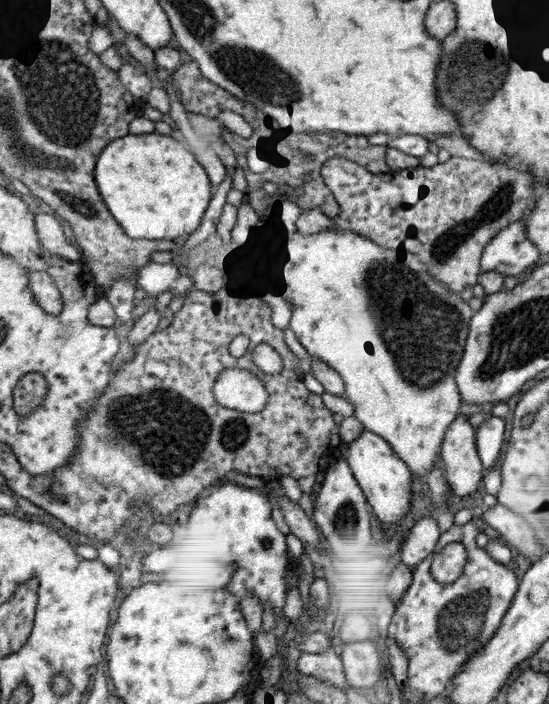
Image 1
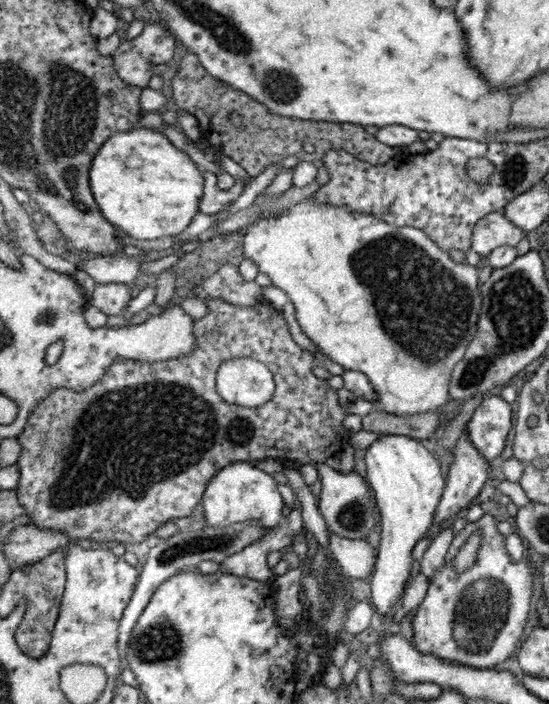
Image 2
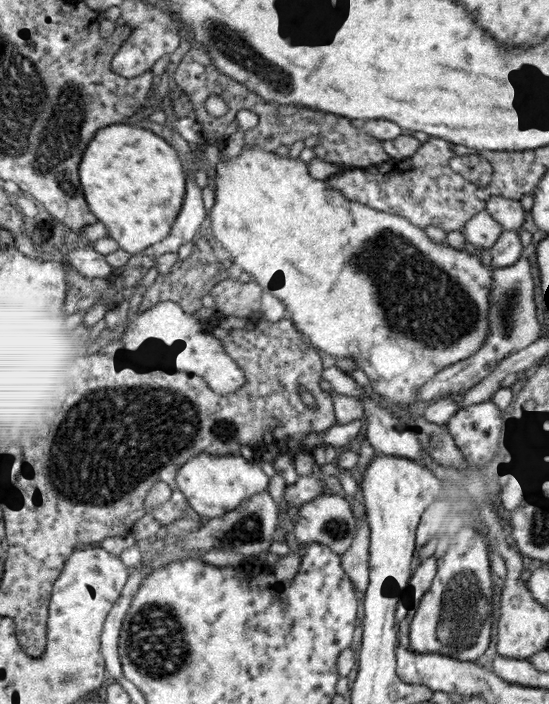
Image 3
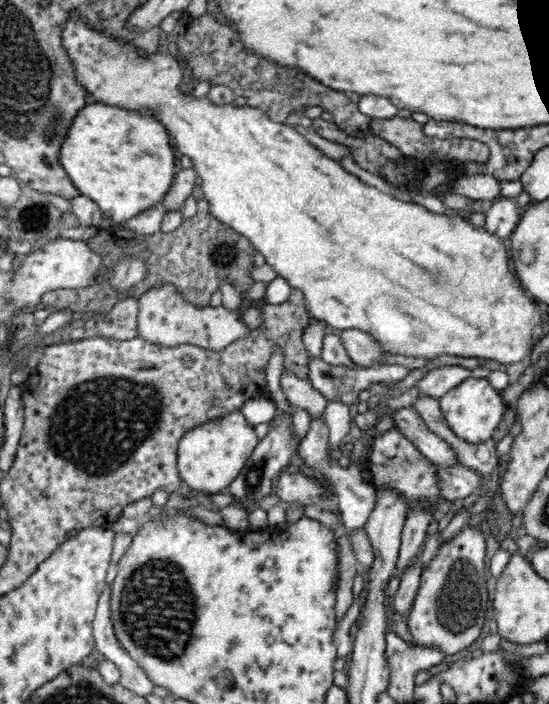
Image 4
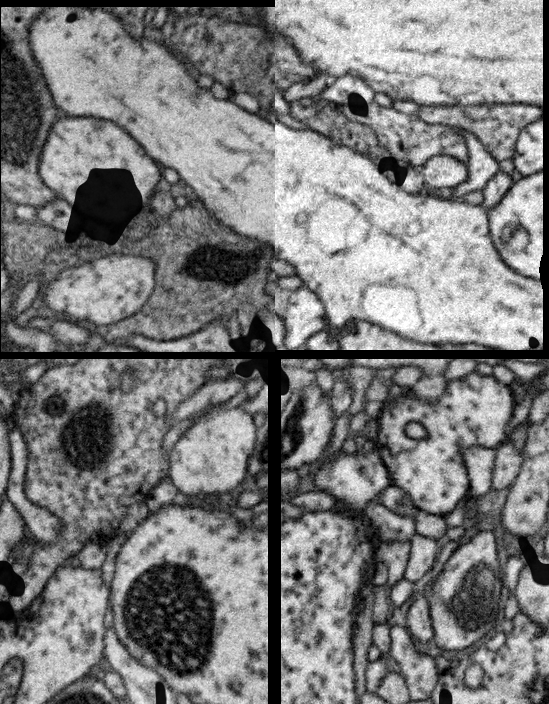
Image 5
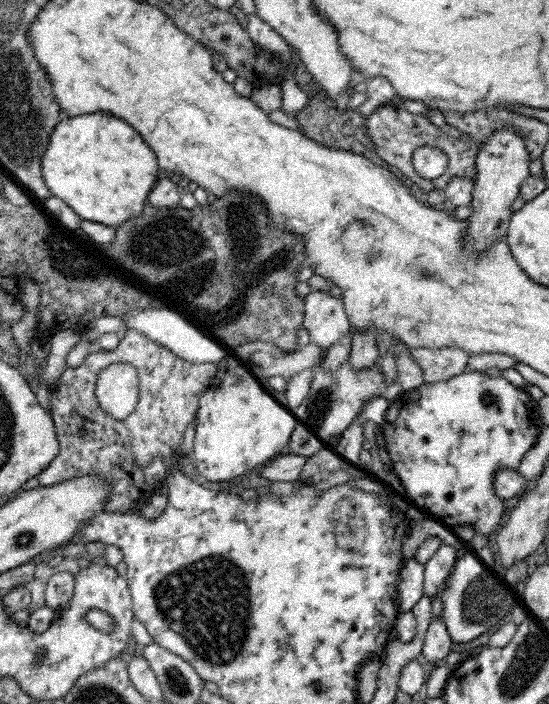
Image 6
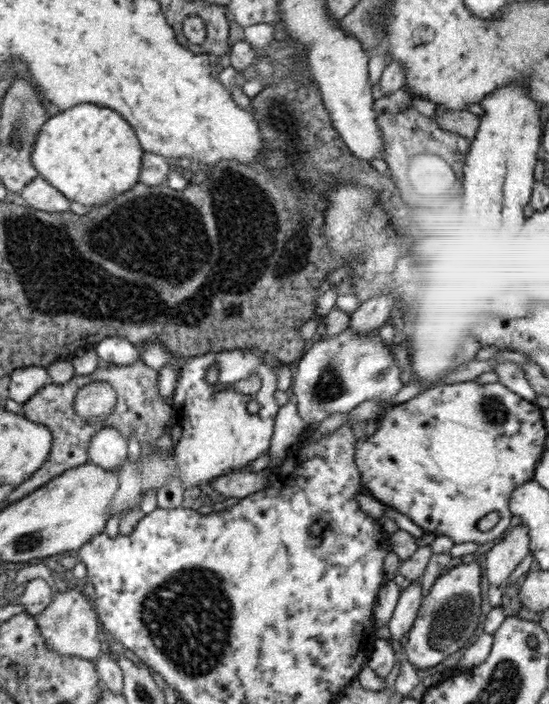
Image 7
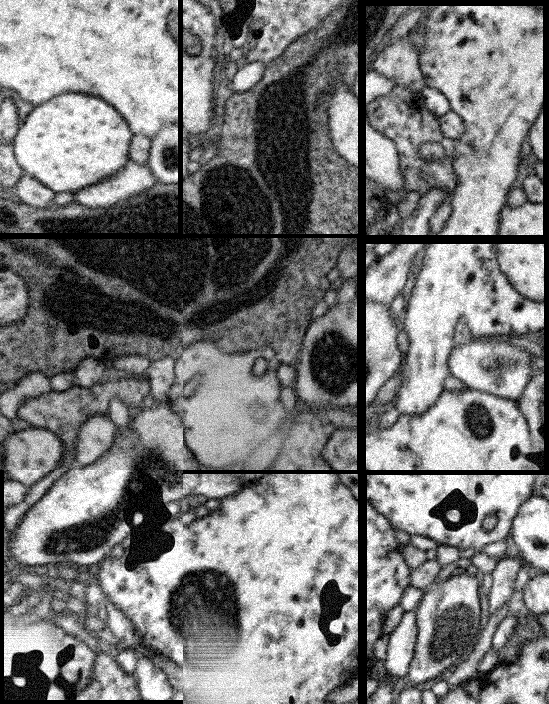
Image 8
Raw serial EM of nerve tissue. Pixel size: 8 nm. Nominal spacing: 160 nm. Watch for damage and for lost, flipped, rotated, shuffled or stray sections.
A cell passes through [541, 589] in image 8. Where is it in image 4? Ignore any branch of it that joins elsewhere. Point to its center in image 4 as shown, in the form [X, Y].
[524, 606]

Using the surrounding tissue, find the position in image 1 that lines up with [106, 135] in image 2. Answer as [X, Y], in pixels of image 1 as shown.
[110, 134]

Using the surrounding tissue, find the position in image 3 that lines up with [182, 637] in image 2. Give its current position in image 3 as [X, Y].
[170, 641]

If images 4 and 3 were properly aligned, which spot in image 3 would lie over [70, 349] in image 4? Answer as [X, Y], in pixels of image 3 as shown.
[76, 369]

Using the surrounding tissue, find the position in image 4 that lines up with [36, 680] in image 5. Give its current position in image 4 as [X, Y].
[28, 662]

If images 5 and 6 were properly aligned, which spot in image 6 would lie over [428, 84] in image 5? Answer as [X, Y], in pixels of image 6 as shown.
[455, 99]

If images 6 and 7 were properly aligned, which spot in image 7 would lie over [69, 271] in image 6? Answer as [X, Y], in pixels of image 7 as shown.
[40, 291]

